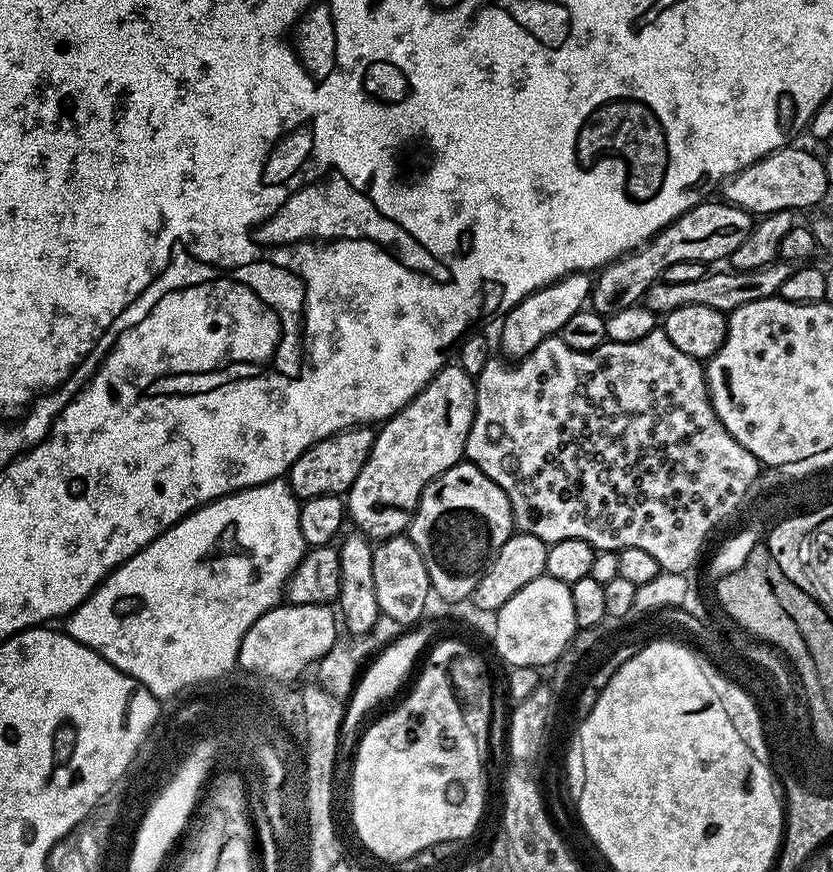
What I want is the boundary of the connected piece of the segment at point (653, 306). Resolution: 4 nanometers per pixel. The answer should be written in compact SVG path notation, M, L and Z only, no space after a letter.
M777 258L772 264L758 266L758 270L745 272L709 271L698 282L674 282L666 284L657 282L650 286L650 290L643 298L643 305L657 314L667 314L670 310L678 310L678 306L710 306L714 310L725 314L738 310L738 306L746 306L746 302L762 302L762 298L780 295L782 282L790 278L793 265Z

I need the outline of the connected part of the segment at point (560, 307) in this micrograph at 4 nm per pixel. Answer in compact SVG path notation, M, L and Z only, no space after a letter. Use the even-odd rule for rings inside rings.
M575 272L563 276L553 284L547 284L536 292L532 292L518 306L503 313L504 325L500 328L500 344L504 347L503 355L508 358L519 358L530 354L546 338L557 335L562 326L573 314L578 314L589 303L593 277L586 272Z

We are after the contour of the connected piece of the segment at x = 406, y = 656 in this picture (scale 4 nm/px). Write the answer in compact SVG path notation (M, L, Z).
M427 619L419 625L419 628L421 627L420 630L410 630L398 636L398 638L393 640L393 642L389 642L388 645L382 648L369 661L369 664L361 673L353 689L353 694L348 702L350 704L347 703L343 715L343 724L340 727L338 743L338 756L336 758L335 775L337 777L342 778L342 776L347 777L349 775L352 765L351 756L356 748L354 729L357 728L370 708L374 707L382 698L390 697L401 688L402 684L407 680L418 656L420 654L422 656L425 653L425 650L429 647L428 642L439 632L440 626L442 626L442 624L439 619Z

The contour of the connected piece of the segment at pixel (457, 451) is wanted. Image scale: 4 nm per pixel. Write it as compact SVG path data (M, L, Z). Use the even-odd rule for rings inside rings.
M449 362L402 410L379 425L374 446L366 458L366 466L358 470L352 489L346 494L346 516L357 529L372 542L389 540L392 536L407 533L408 523L412 521L420 504L422 490L438 474L450 470L450 466L465 459L464 447L470 434L470 426L476 413L476 381L466 374L459 363Z

